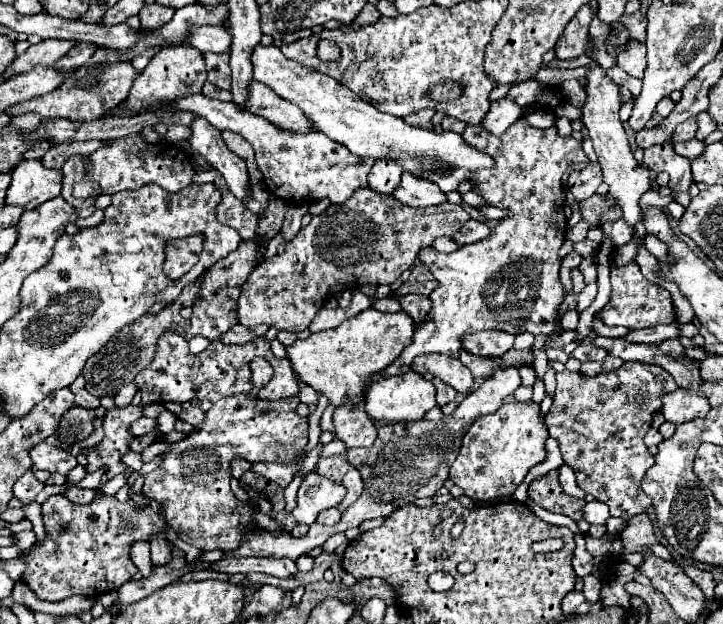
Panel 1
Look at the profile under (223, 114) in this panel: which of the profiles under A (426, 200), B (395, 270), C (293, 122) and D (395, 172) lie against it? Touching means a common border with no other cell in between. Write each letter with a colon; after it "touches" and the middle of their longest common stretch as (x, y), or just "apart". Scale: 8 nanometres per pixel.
A: apart
B: touches (350, 196)
C: touches (278, 127)
D: touches (369, 172)

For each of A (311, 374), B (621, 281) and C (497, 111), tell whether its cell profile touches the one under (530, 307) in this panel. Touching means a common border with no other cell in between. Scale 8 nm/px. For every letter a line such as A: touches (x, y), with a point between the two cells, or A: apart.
A: touches (412, 339)
B: apart
C: touches (503, 132)

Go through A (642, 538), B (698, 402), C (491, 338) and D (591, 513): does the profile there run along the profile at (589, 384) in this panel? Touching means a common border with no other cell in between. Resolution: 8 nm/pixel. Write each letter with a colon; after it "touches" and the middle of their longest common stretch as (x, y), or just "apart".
A: touches (636, 514)
B: touches (666, 393)
C: apart
D: touches (604, 504)

